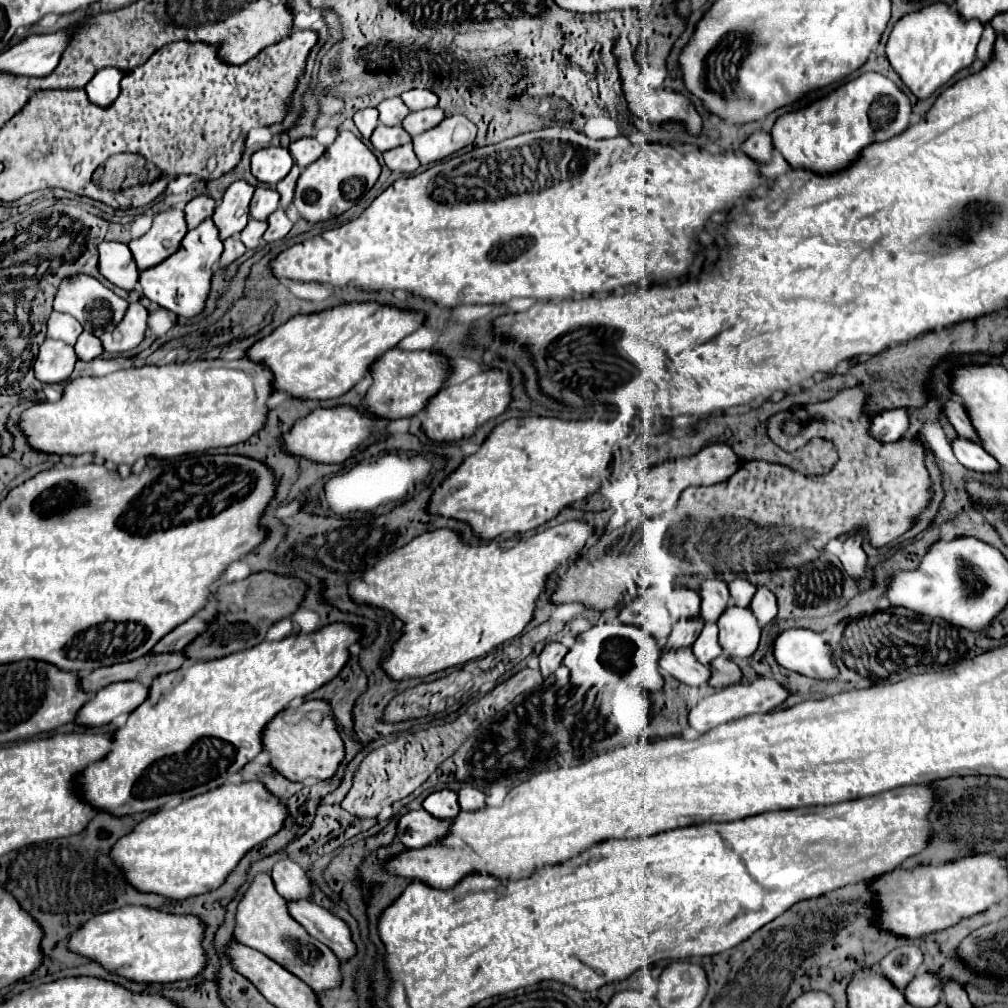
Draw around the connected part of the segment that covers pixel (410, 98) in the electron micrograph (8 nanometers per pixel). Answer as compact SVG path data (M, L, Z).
M411 89L411 91L403 93L401 99L411 111L437 107L437 95L433 91L429 91L429 89Z

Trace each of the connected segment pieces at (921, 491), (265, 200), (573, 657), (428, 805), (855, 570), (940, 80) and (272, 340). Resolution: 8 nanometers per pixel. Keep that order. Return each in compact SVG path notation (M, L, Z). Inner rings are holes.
M853 387L853 389L839 391L839 393L837 393L833 399L829 399L829 401L815 403L815 405L793 407L793 409L789 409L789 411L785 411L785 413L777 413L777 415L773 415L773 417L769 419L769 437L773 439L773 443L777 443L779 447L783 447L783 449L789 451L789 453L797 451L799 447L803 447L803 445L805 445L807 441L811 441L813 437L823 437L823 439L831 441L831 443L835 445L837 453L839 453L839 461L833 465L833 469L831 469L829 473L825 473L825 475L803 475L803 473L799 473L799 471L795 471L795 469L789 469L789 467L785 467L785 465L779 465L779 463L747 461L747 463L743 463L743 465L739 467L739 471L737 471L731 479L727 479L727 481L723 481L723 483L719 483L719 485L711 485L711 487L687 487L687 489L681 493L681 499L679 499L677 507L675 507L671 513L665 513L665 517L659 515L659 517L655 519L655 521L659 521L659 523L657 523L657 527L659 527L657 533L661 535L661 537L657 537L657 539L661 539L661 543L665 543L663 537L665 537L665 539L671 539L671 541L667 541L667 543L671 543L671 545L663 545L665 549L661 549L661 551L671 553L671 555L665 555L665 557L671 557L671 559L669 559L669 561L663 561L663 563L669 563L669 565L677 567L677 569L675 569L675 571L677 571L675 577L677 577L677 575L707 575L707 573L711 575L711 573L725 573L725 571L731 571L731 573L755 573L755 571L773 571L775 567L795 567L795 565L799 565L799 563L803 563L803 561L809 561L809 559L813 559L815 555L819 555L819 551L823 551L823 547L827 545L829 539L833 539L833 537L837 537L837 535L843 535L843 533L853 533L853 531L857 531L859 527L873 529L871 539L873 539L873 547L877 547L877 549L879 549L879 547L885 547L885 545L891 543L891 541L895 541L895 539L901 537L909 527L913 527L915 517L917 517L917 515L927 507L927 503L929 503L929 473L927 473L927 469L925 469L925 465L923 465L923 457L925 457L923 445L921 445L919 441L879 443L877 439L871 439L871 435L867 435L867 423L871 423L871 417L869 417L869 415L863 415L863 411L861 411L865 395L867 395L867 393L863 393L861 387ZM787 419L793 419L793 421L801 427L797 435L787 435L787 433L783 431L783 423L785 423Z
M257 187L253 199L251 199L251 217L265 221L275 209L279 207L279 193L269 187Z
M625 623L593 625L585 633L577 635L575 645L563 659L563 663L571 669L571 683L577 687L641 683L647 691L657 691L663 685L663 679L657 671L657 661L659 661L659 647L655 639L641 627Z
M449 789L431 793L423 801L423 809L437 819L453 819L461 811L461 807L457 803L457 793L449 791Z
M861 533L849 535L849 537L845 539L843 551L841 551L841 555L839 555L845 571L847 571L851 577L855 577L855 579L859 579L859 577L865 573L865 567L867 567L867 555L865 555L865 551L863 551L863 547L861 547L861 541L863 541Z
M945 3L923 7L921 11L901 17L887 41L885 53L893 71L909 87L917 99L927 99L933 91L943 87L957 71L969 67L975 61L975 47L983 33L979 21L959 19Z
M353 303L343 305L335 309L327 309L315 315L295 315L281 327L277 327L271 335L263 337L261 341L253 343L245 355L253 363L263 363L273 373L271 387L275 393L287 393L301 401L323 401L323 399L335 399L347 393L355 383L359 383L365 377L365 371L369 371L369 365L395 347L403 337L417 331L421 327L423 317L411 311L401 311L395 307L381 307L377 303Z

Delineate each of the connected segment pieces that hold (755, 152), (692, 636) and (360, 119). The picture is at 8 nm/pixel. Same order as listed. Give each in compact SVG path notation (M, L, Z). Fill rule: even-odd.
M755 133L751 135L745 143L743 143L743 149L741 149L747 157L751 155L753 161L757 163L769 163L771 161L771 151L773 151L773 145L771 145L771 137L767 133Z
M703 617L675 621L665 647L691 647L691 643L699 637L699 631L703 629L703 623L705 623Z
M361 109L361 111L355 113L353 121L355 121L357 129L361 131L361 135L363 135L365 139L369 139L371 133L375 131L377 123L379 123L379 121L377 121L377 109Z

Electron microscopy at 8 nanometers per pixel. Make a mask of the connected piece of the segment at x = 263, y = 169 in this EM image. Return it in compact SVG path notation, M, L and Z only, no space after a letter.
M267 147L259 149L251 157L251 173L267 185L279 183L289 171L291 171L293 159L289 155L289 149L283 147Z

